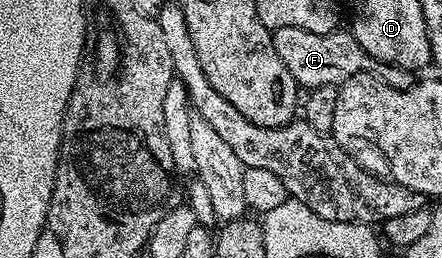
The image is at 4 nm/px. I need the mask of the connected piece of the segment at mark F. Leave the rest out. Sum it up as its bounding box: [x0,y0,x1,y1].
[271,27,417,89]

